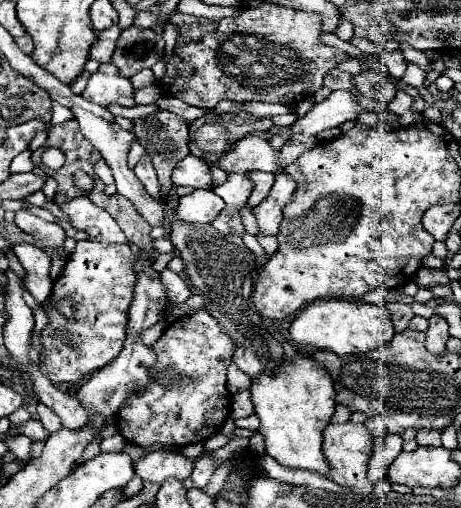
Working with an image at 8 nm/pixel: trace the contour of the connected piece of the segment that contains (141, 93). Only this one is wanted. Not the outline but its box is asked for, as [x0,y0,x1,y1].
[134,83,163,105]

